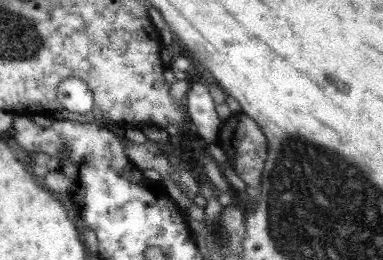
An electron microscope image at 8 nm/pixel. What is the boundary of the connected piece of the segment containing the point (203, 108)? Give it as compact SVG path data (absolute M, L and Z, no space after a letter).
M193 84L191 90L189 88L186 94L184 104L190 122L195 124L197 134L205 143L210 144L217 141L223 122L218 118L215 100L209 94L207 86Z

